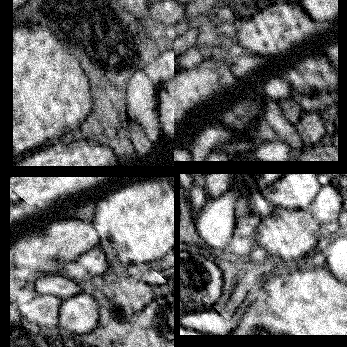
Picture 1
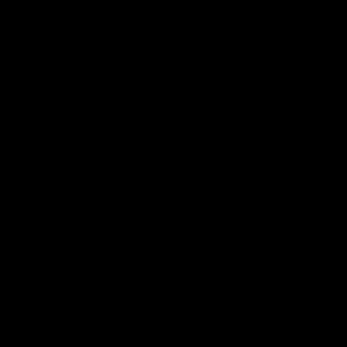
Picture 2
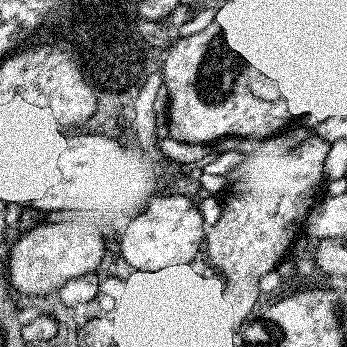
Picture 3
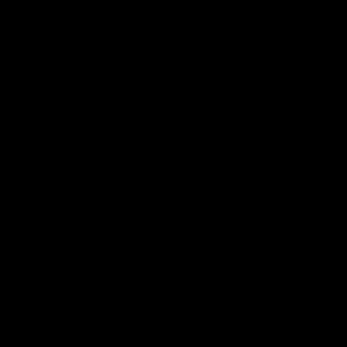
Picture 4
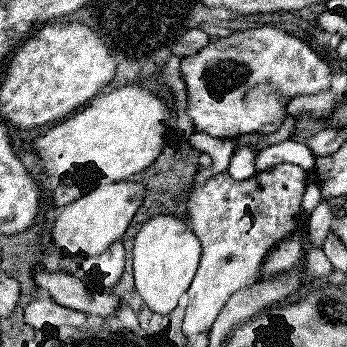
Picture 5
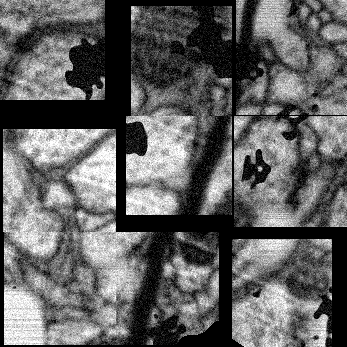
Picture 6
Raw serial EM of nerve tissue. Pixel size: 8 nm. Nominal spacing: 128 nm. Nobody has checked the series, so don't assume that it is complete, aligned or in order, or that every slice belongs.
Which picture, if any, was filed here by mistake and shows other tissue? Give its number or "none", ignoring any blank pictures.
none

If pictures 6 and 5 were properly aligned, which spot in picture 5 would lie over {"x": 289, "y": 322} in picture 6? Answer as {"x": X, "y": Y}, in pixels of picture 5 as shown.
{"x": 323, "y": 338}

